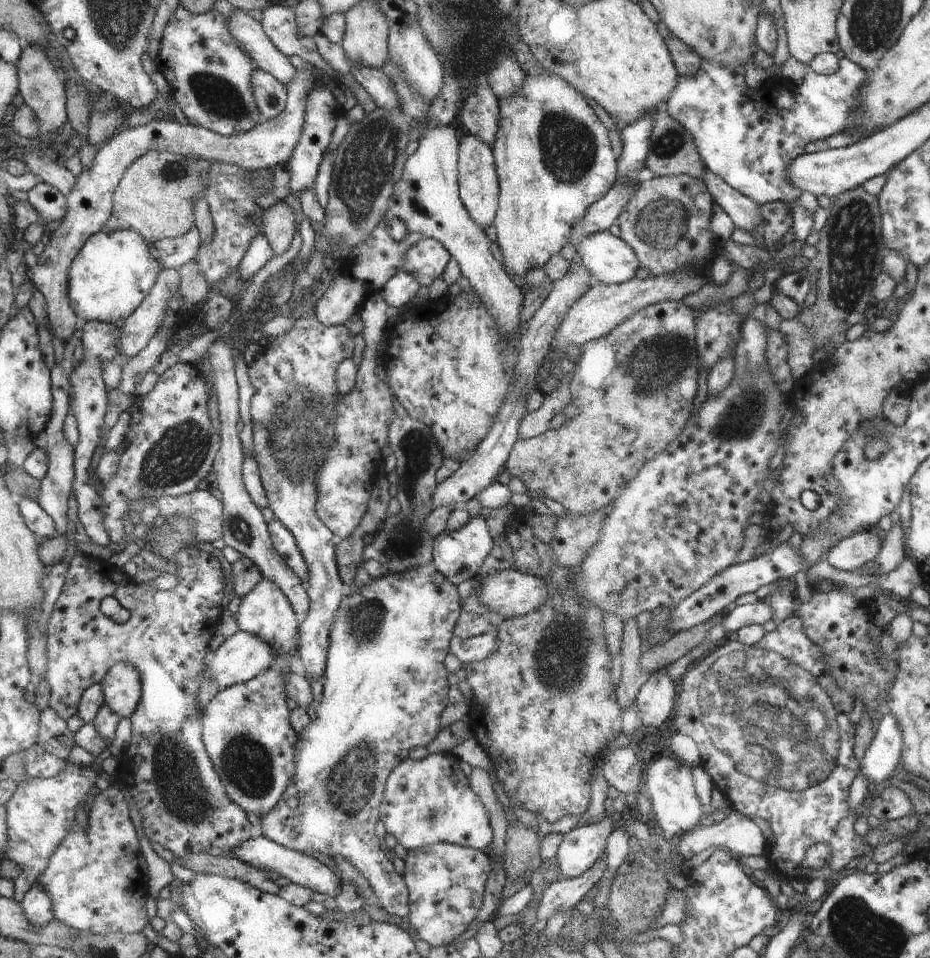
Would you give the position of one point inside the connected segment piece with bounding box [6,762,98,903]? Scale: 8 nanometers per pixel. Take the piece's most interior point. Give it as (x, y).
(41, 813)

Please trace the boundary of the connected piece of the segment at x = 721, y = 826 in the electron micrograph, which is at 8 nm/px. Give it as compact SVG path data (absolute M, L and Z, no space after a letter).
M735 809L727 813L727 815L719 824L710 821L702 826L697 826L692 832L686 832L686 834L679 836L675 841L678 853L682 854L686 860L690 860L692 856L696 856L696 854L706 850L706 848L716 846L717 849L724 848L730 850L736 856L744 854L747 856L760 856L765 854L768 846L760 827L752 819L740 814Z

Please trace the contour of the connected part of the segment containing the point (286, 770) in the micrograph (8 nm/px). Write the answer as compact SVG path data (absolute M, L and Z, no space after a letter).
M286 652L276 658L274 665L266 670L265 673L255 676L252 680L248 682L231 686L230 688L223 690L214 698L214 700L204 709L205 710L205 731L204 739L206 748L208 748L211 758L217 767L218 774L221 774L222 780L224 780L226 788L229 790L230 798L237 802L242 810L246 812L251 812L255 816L262 818L266 816L278 804L278 800L284 790L290 786L290 782L293 781L294 774L297 773L297 750L298 750L298 740L296 740L296 732L292 730L293 726L290 726L290 720L288 720L288 708L286 708L286 676L288 676L288 670L292 674L292 668L290 668L290 660L288 658L294 658L294 654Z

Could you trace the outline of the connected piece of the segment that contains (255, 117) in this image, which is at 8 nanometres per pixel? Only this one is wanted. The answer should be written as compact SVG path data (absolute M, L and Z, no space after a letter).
M180 6L165 30L156 61L189 122L224 136L248 133L263 121L250 82L254 66L237 40L230 32L229 18L218 10L200 14Z

